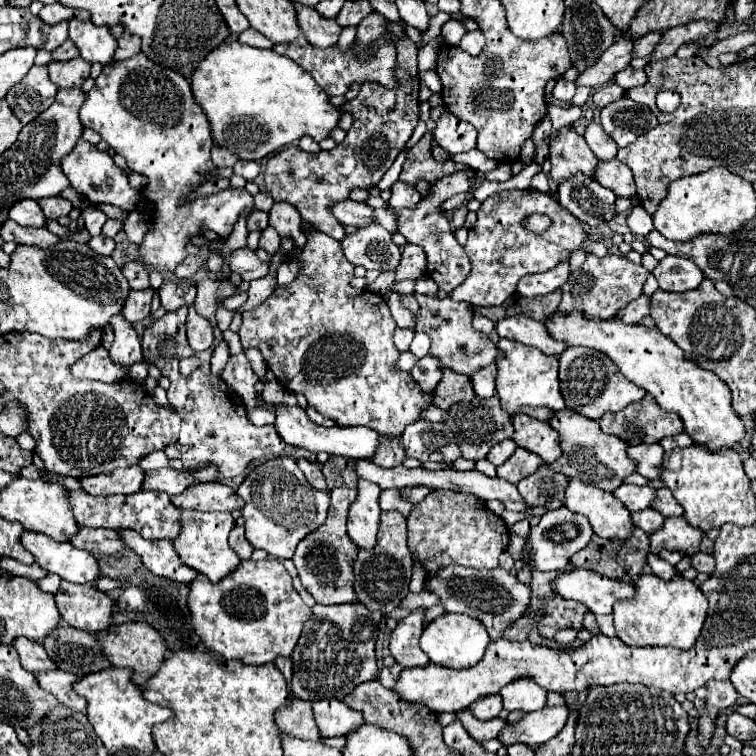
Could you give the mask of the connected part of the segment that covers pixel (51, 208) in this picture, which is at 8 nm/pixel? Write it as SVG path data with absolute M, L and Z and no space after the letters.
M53 196L53 198L39 200L39 206L43 208L45 216L47 218L53 218L53 220L57 220L61 216L67 216L71 212L71 208L73 208L71 202L65 200L65 198L61 198L61 196Z

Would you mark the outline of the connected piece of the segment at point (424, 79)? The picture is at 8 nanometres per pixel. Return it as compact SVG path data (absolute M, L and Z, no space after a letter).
M435 70L419 72L419 80L421 80L421 84L425 84L431 92L435 92L435 94L441 92L441 80L439 80L439 76L437 76Z

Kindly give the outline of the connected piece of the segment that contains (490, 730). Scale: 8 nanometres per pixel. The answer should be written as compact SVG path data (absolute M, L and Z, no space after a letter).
M469 710L457 712L457 720L465 726L465 730L467 730L477 742L487 742L487 740L497 738L497 736L501 734L501 728L505 728L505 724L507 724L507 720L501 720L501 718L481 722L481 720L477 720Z

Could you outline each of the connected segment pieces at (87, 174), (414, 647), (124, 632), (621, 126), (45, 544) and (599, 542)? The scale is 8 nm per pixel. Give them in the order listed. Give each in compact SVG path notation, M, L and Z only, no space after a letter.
M79 140L75 144L73 152L61 160L61 168L63 168L65 176L69 178L71 186L79 194L83 194L83 198L87 198L91 202L107 202L107 204L119 206L129 212L135 208L135 204L139 200L139 192L129 186L127 174L115 166L113 158L107 152L101 152L97 146L85 142L85 140Z
M427 608L413 610L407 618L403 618L397 628L391 634L389 650L391 656L405 668L411 666L425 666L429 662L429 656L419 648L419 638L425 624L425 612Z
M129 622L129 624L121 624L121 626L111 626L107 636L99 634L99 640L105 650L105 656L111 660L113 666L133 670L133 682L137 686L145 686L145 682L155 676L155 672L161 668L161 664L165 662L165 658L169 654L165 638L161 638L161 634L145 622Z
M623 96L601 110L601 126L617 146L627 146L641 134L653 130L657 126L657 116L645 104Z
M25 530L21 544L35 556L35 562L51 574L75 584L95 584L101 578L101 568L95 556L75 548L69 542L55 542L53 538Z
M641 528L633 530L627 542L613 542L593 536L591 542L575 552L571 564L575 568L587 568L601 572L615 580L637 580L645 568L645 556L649 554L649 534Z

